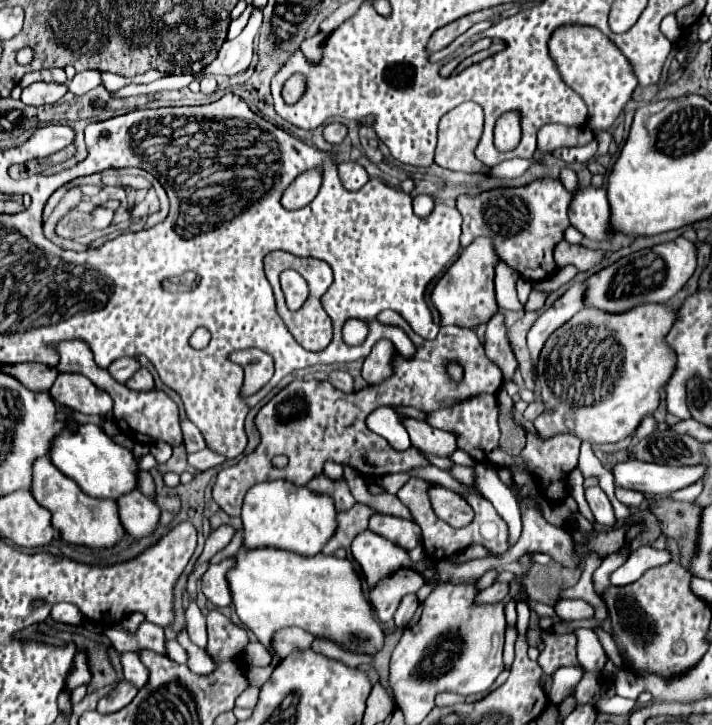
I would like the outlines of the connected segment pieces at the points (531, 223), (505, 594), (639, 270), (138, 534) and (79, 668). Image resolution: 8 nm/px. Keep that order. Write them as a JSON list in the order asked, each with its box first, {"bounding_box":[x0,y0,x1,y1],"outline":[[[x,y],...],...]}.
[{"bounding_box":[457,179,571,283],"outline":[[[539,179],[519,189],[493,189],[477,197],[459,195],[457,209],[463,215],[461,247],[471,245],[477,237],[489,237],[497,255],[521,277],[531,283],[545,281],[557,273],[553,249],[563,241],[563,233],[571,225],[567,217],[571,197],[559,179]]]},{"bounding_box":[477,581,511,603],"outline":[[[495,581],[491,587],[483,589],[477,597],[477,601],[481,603],[495,603],[495,601],[507,601],[511,595],[511,583],[501,583],[501,581]]]},{"bounding_box":[583,237,695,313],"outline":[[[677,237],[675,241],[631,253],[617,263],[593,273],[589,279],[583,281],[583,303],[585,307],[593,307],[605,313],[625,313],[645,303],[667,303],[687,283],[695,267],[695,245],[685,237]]]},{"bounding_box":[117,489,161,539],"outline":[[[139,489],[127,493],[127,497],[119,497],[117,503],[119,503],[119,517],[123,521],[123,527],[135,539],[149,537],[159,527],[161,521],[159,507]]]},{"bounding_box":[66,649,91,688],"outline":[[[81,649],[77,651],[77,657],[73,661],[73,671],[66,680],[66,688],[73,688],[73,685],[89,685],[91,683],[91,667],[89,667],[89,657]]]}]

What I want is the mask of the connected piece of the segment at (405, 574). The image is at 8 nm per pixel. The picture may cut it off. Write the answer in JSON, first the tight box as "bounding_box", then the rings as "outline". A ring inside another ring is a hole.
{"bounding_box":[371,569,425,623],"outline":[[[397,569],[395,573],[383,577],[371,591],[371,603],[377,611],[379,621],[389,623],[393,619],[393,613],[401,601],[403,595],[407,593],[417,593],[417,589],[425,583],[423,575],[413,569]]]}

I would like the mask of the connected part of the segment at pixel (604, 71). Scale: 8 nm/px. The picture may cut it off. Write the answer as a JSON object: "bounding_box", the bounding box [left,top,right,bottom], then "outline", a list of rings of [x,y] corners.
{"bounding_box":[548,25,637,133],"outline":[[[583,25],[557,27],[548,41],[548,48],[565,85],[585,101],[589,109],[589,129],[601,133],[613,127],[637,87],[635,75],[619,49],[615,49],[600,30]]]}

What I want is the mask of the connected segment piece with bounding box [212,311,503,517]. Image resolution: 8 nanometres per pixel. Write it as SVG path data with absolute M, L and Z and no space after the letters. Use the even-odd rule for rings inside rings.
M381 311L377 315L377 321L399 325L405 329L405 333L411 337L411 341L417 347L417 353L413 359L395 357L395 373L379 383L371 385L357 393L343 393L335 389L327 381L301 381L295 379L285 389L281 389L267 405L261 407L261 411L255 417L255 425L261 433L259 447L245 455L237 465L231 465L218 473L212 488L212 497L231 517L241 515L241 503L245 493L255 485L271 479L285 479L291 481L297 487L307 485L313 477L323 473L325 461L333 461L339 465L349 465L361 475L367 477L381 477L387 473L407 473L419 467L431 465L429 459L417 449L409 447L405 451L393 449L383 437L375 435L373 431L367 431L367 417L377 407L415 407L423 413L433 413L437 409L447 409L463 399L477 397L481 393L497 393L501 385L501 369L485 357L483 345L477 339L473 329L461 329L445 325L441 327L437 339L427 341L419 337L407 321L395 313L395 311ZM445 361L459 361L463 365L463 381L455 385L449 375L445 373ZM273 455L287 455L289 465L285 469L275 469L271 465Z

